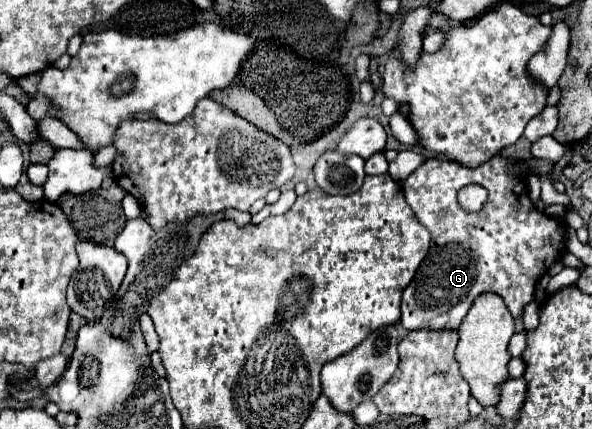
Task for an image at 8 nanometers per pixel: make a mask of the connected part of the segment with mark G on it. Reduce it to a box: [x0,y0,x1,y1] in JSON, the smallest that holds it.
[401,157,567,331]

